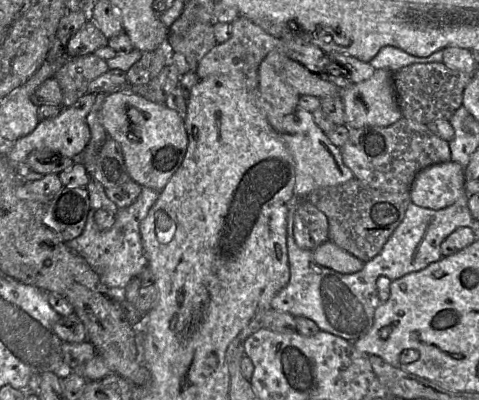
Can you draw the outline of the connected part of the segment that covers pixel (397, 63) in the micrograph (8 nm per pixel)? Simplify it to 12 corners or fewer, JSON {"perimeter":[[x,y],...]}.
{"perimeter":[[384,46],[369,63],[394,73],[414,63],[442,62],[442,50],[427,57]]}

